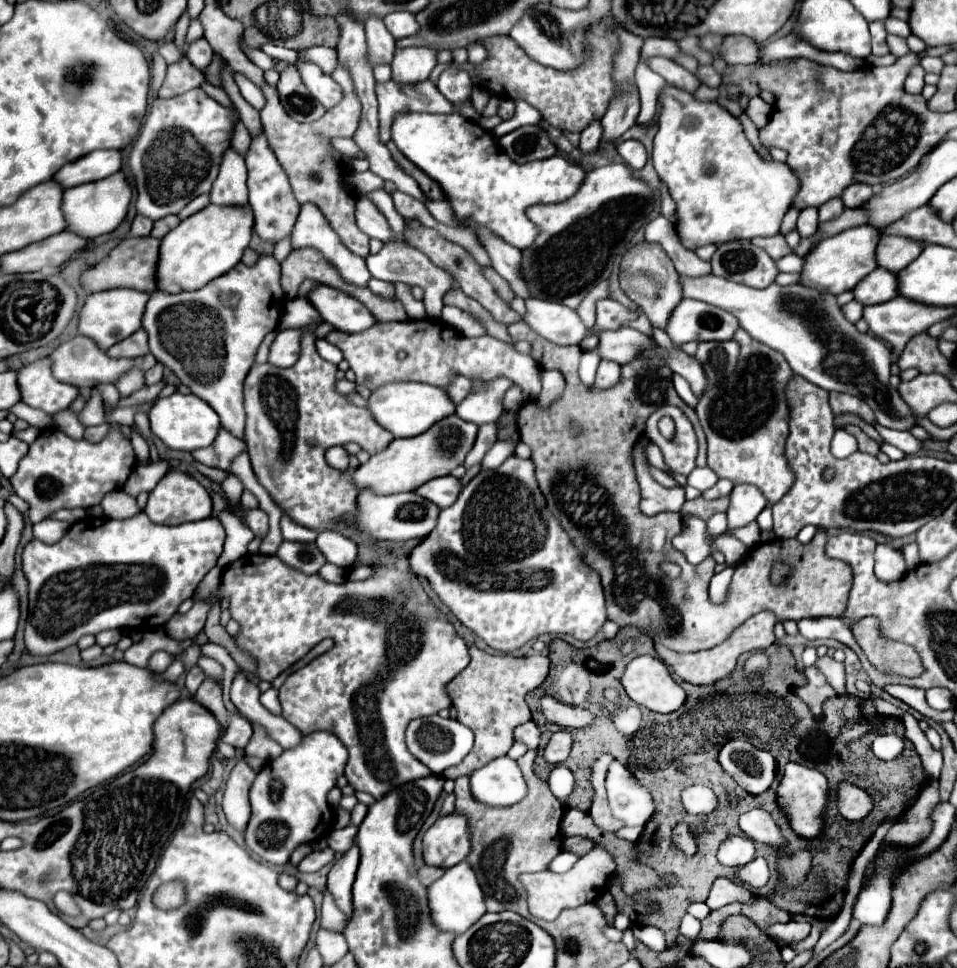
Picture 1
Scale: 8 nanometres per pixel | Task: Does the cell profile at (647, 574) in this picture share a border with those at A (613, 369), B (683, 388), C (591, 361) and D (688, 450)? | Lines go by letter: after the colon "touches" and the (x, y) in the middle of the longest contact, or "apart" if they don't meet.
A: touches (611, 383)
B: touches (678, 394)
C: touches (581, 379)
D: touches (653, 412)

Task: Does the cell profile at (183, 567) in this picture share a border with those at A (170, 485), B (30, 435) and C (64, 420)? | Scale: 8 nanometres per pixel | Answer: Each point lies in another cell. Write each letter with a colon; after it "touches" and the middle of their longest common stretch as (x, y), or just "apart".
A: touches (174, 524)
B: apart
C: apart

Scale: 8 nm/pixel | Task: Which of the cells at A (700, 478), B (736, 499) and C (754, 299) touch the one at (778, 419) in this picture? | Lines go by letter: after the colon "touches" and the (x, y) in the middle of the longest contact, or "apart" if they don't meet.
A: touches (713, 471)
B: touches (757, 488)
C: touches (768, 346)

